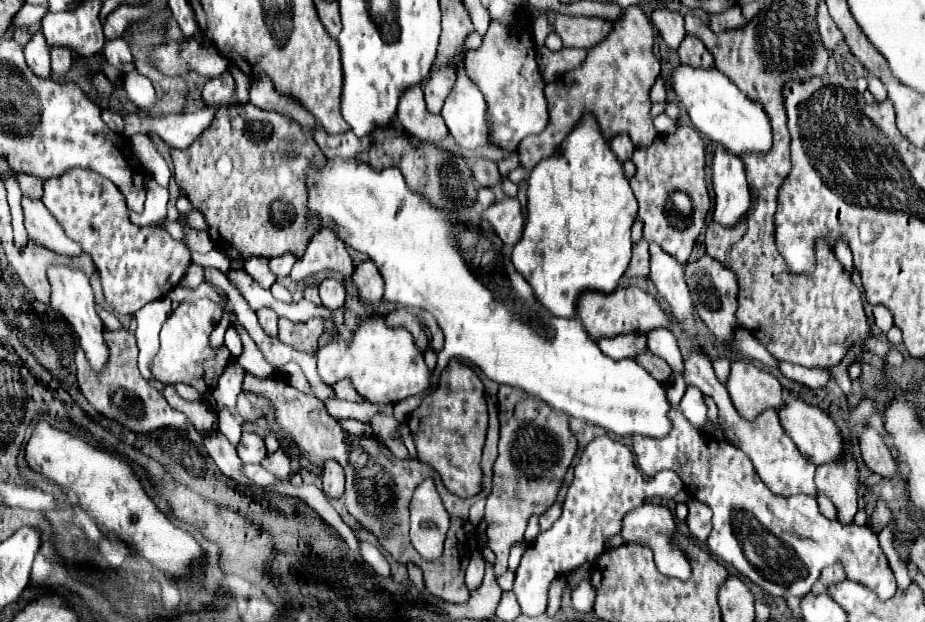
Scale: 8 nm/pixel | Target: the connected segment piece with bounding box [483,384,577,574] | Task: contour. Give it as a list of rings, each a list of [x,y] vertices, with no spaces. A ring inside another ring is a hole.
[[[503,384],[499,388],[499,456],[493,466],[493,488],[487,496],[483,522],[487,524],[487,546],[495,554],[495,572],[507,570],[509,550],[523,542],[529,516],[543,514],[557,496],[567,466],[573,460],[577,440],[567,426],[567,416],[543,404],[535,396],[527,396],[517,388]]]

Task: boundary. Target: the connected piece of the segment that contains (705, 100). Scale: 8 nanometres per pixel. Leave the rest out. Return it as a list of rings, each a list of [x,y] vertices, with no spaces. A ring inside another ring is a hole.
[[[679,64],[669,76],[669,84],[677,94],[681,106],[687,110],[693,126],[711,142],[717,142],[725,150],[735,154],[767,152],[771,148],[771,124],[763,106],[751,102],[719,70],[715,68],[703,70],[703,68],[691,68],[689,64]]]

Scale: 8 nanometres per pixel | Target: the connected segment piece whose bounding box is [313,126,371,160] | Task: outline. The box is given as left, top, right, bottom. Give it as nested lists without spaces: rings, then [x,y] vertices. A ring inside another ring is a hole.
[[[321,126],[315,128],[313,138],[315,138],[315,142],[317,142],[319,148],[321,148],[321,152],[323,152],[327,158],[343,158],[343,160],[349,160],[349,158],[353,158],[357,152],[361,152],[363,148],[369,148],[369,142],[371,142],[367,136],[365,136],[363,140],[359,140],[353,132],[345,132],[345,134],[331,136],[331,134],[327,134]]]

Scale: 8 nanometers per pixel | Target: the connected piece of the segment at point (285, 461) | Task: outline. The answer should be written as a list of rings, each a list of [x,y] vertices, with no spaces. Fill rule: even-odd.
[[[277,450],[275,454],[269,454],[265,460],[263,460],[263,466],[267,466],[267,470],[279,478],[279,480],[287,480],[291,476],[291,466],[289,466],[291,458],[287,454],[287,450]]]

